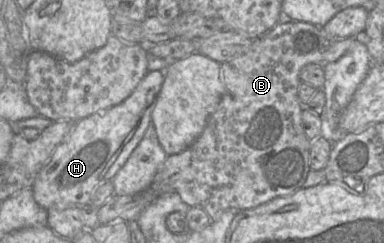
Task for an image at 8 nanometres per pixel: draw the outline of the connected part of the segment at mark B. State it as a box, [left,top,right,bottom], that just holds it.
[98,19,355,225]

